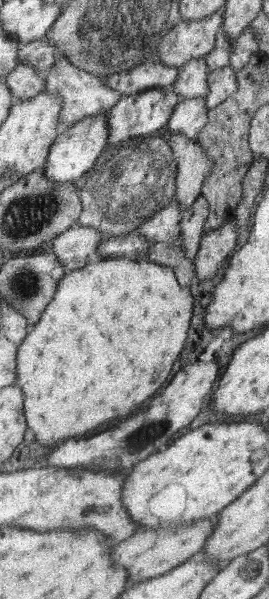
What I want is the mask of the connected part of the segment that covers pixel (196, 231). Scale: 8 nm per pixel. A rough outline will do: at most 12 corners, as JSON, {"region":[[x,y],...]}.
{"region":[[202,194],[183,210],[181,240],[193,260],[210,214]]}

